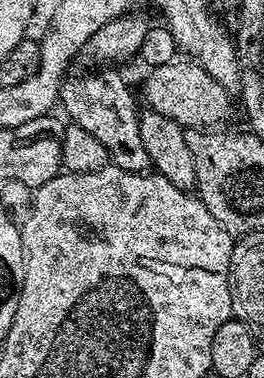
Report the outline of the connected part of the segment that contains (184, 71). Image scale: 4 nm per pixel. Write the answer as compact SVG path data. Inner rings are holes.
M175 59L155 65L142 81L141 100L147 101L153 112L172 119L183 127L218 127L230 113L231 94L197 61ZM190 125L190 126L189 126Z

